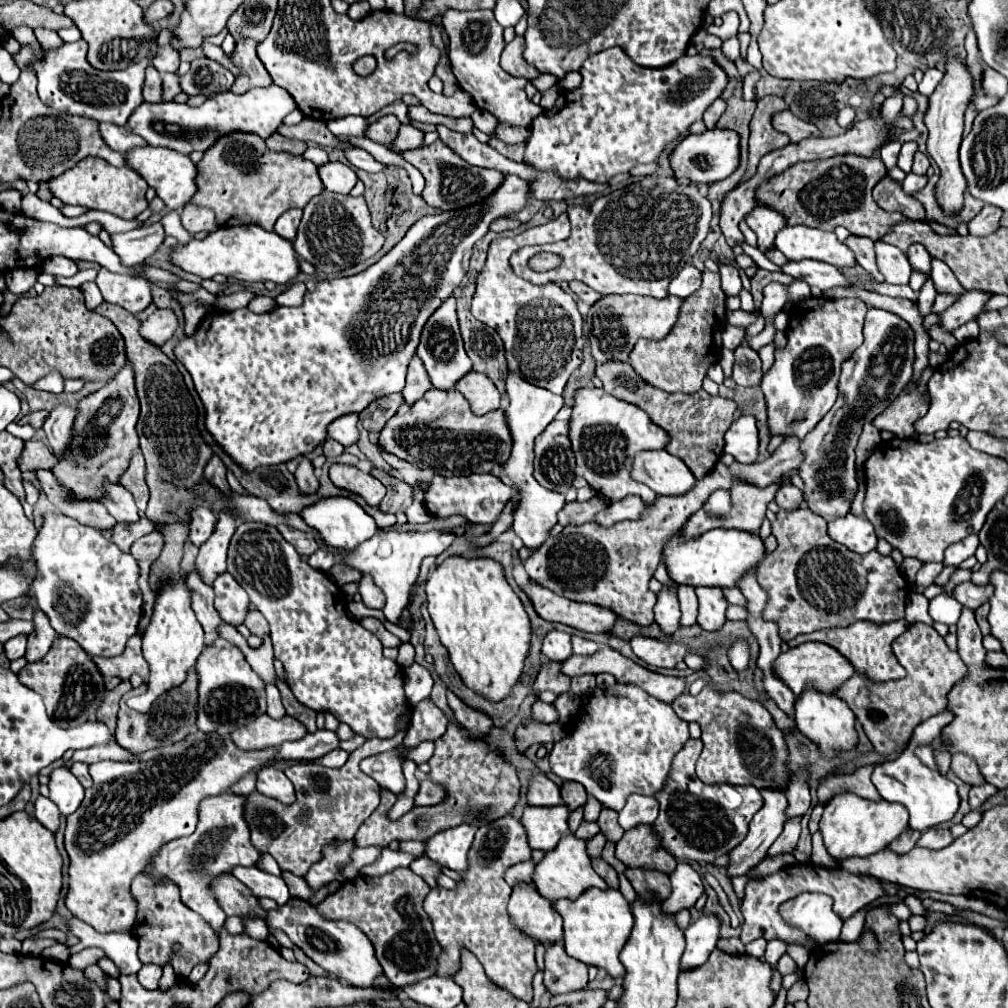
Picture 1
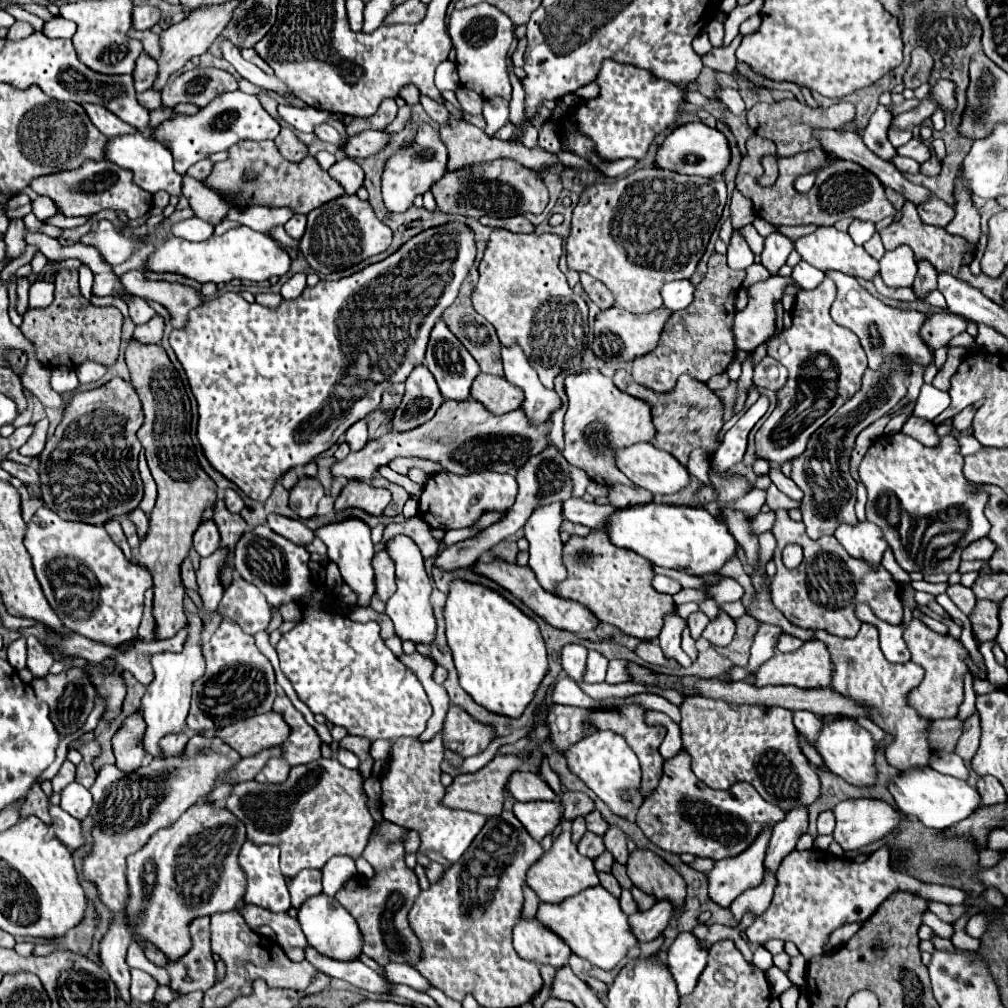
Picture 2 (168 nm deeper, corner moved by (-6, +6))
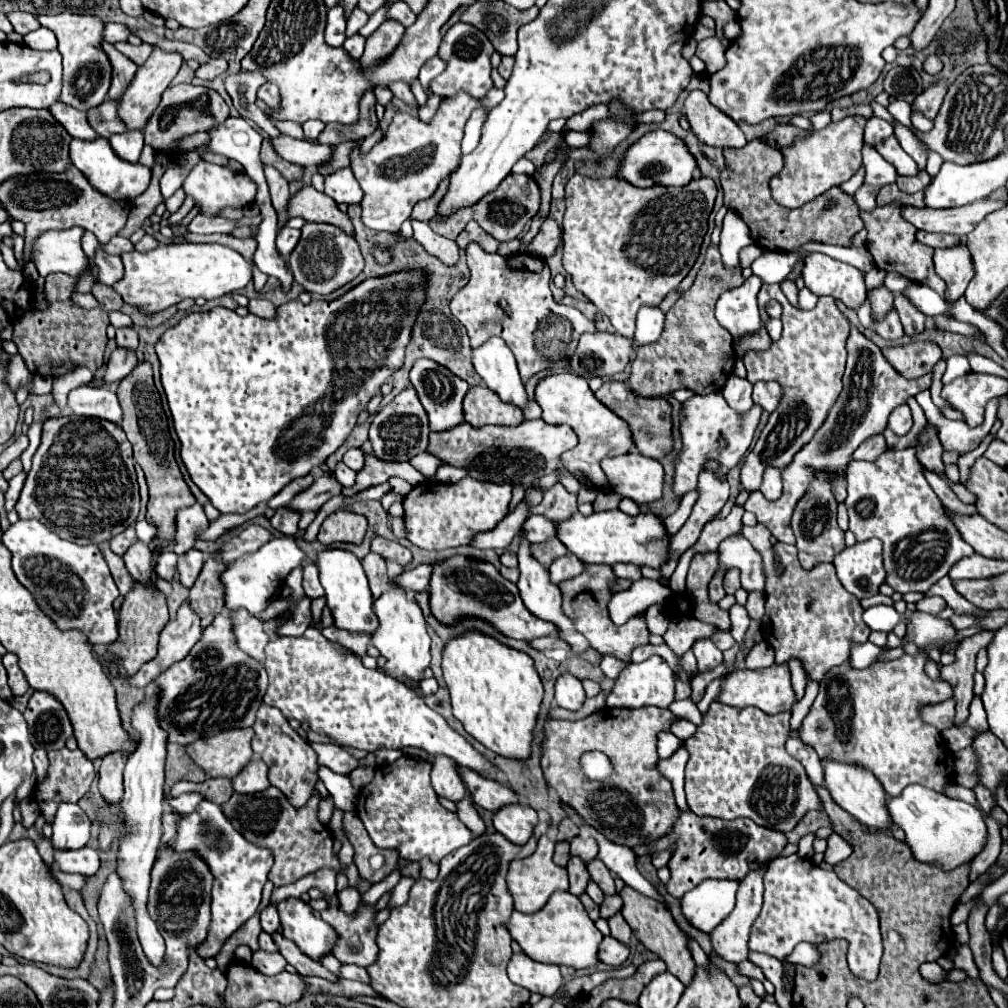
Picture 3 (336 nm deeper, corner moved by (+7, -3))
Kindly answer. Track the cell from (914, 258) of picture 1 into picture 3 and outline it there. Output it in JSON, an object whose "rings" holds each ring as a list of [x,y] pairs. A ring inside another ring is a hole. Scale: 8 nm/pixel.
{"rings":[[[902,293],[896,295],[894,299],[894,307],[898,309],[900,313],[900,319],[902,319],[902,325],[904,325],[904,333],[908,335],[914,335],[914,333],[920,333],[924,327],[926,327],[926,315],[916,309],[908,297],[904,297]]]}

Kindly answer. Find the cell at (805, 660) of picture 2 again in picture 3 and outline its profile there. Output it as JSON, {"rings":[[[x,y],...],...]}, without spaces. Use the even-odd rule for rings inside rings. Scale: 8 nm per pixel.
{"rings":[[[774,663],[766,669],[756,669],[756,671],[750,671],[750,669],[732,671],[720,689],[718,701],[732,705],[732,707],[750,707],[752,705],[752,707],[758,707],[770,715],[790,711],[792,705],[796,703],[796,693],[792,689],[788,663],[780,663],[780,665]]]}

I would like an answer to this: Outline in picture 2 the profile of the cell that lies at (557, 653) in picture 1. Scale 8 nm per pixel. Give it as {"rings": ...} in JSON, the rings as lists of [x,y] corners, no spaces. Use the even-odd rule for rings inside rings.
{"rings":[[[581,644],[563,646],[561,664],[563,664],[563,670],[565,670],[567,678],[581,684],[583,676],[585,676],[585,668],[587,668],[587,650]]]}

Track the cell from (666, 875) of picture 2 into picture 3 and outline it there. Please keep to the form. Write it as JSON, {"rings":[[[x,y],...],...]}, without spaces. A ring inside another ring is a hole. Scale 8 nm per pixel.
{"rings":[[[624,887],[620,891],[620,897],[624,901],[624,907],[622,907],[622,915],[626,917],[628,925],[634,929],[634,935],[646,945],[646,949],[650,949],[652,953],[660,955],[660,959],[666,961],[668,965],[668,971],[670,973],[676,973],[680,981],[684,981],[684,985],[690,983],[690,977],[694,975],[694,959],[690,955],[690,949],[686,945],[686,935],[684,931],[680,931],[680,927],[676,925],[672,913],[666,909],[666,905],[650,899],[650,897],[644,897],[642,893],[638,893],[636,889],[632,887]]]}

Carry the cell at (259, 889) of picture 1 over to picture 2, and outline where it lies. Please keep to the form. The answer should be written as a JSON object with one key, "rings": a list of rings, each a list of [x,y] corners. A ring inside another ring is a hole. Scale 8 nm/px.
{"rings":[[[333,858],[329,860],[329,864],[325,866],[325,884],[323,884],[323,894],[327,896],[335,896],[335,892],[353,876],[357,874],[355,870],[355,860],[353,858]]]}

